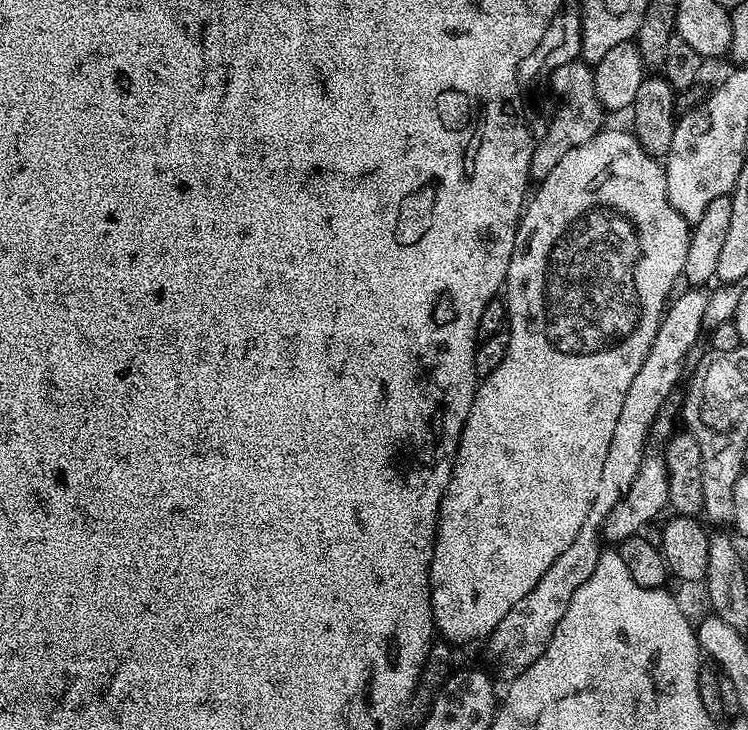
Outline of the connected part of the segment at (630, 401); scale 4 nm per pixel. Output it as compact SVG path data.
M696 286L687 290L689 292L682 293L680 297L677 295L664 309L658 334L654 334L654 342L650 342L650 354L646 354L642 370L634 374L634 382L626 394L626 402L622 402L622 414L618 414L618 426L614 426L614 438L610 438L610 450L606 450L606 462L602 462L602 482L598 482L598 494L578 530L577 537L554 560L549 570L542 574L533 590L498 622L488 638L487 644L489 643L493 658L498 662L501 672L508 674L510 678L520 675L545 653L558 622L569 608L570 598L582 582L589 580L594 567L602 558L600 544L602 545L605 518L615 504L623 499L632 479L638 474L646 455L644 447L652 436L652 426L665 411L664 403L667 402L672 387L679 382L680 375L681 380L685 375L684 359L695 346L704 326L709 293Z

